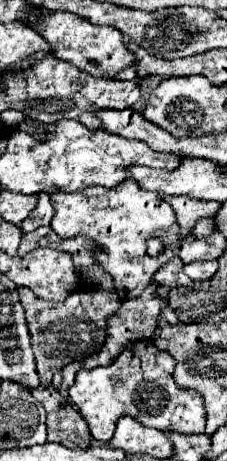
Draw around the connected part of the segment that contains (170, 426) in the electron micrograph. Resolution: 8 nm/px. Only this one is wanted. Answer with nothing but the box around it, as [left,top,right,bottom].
[69,341,207,443]

